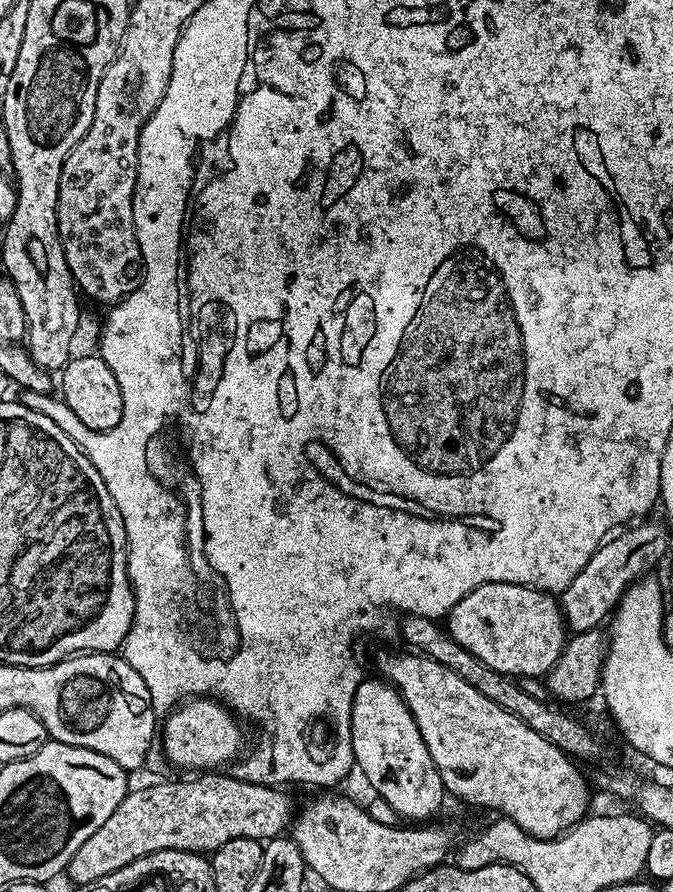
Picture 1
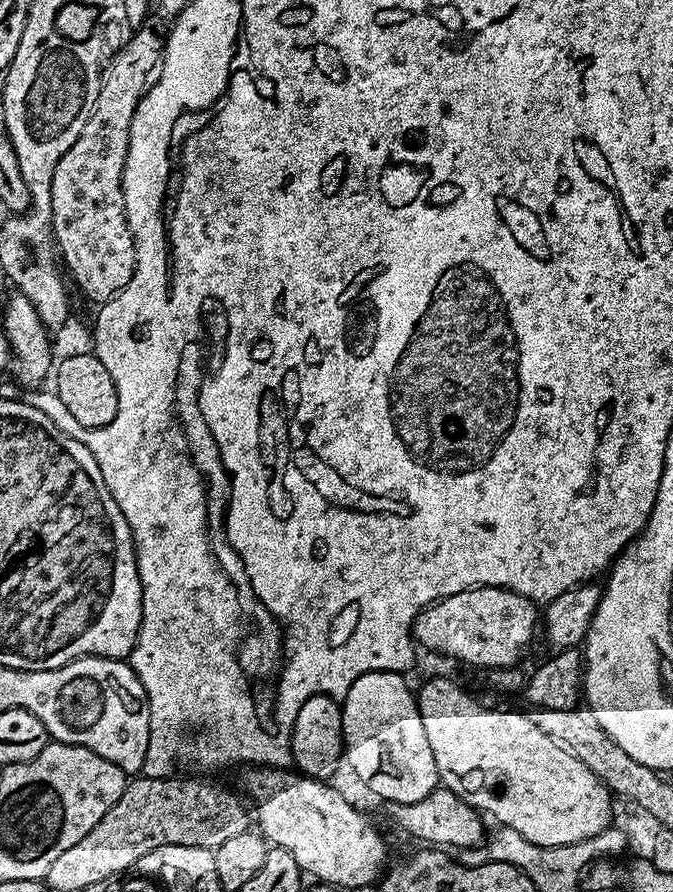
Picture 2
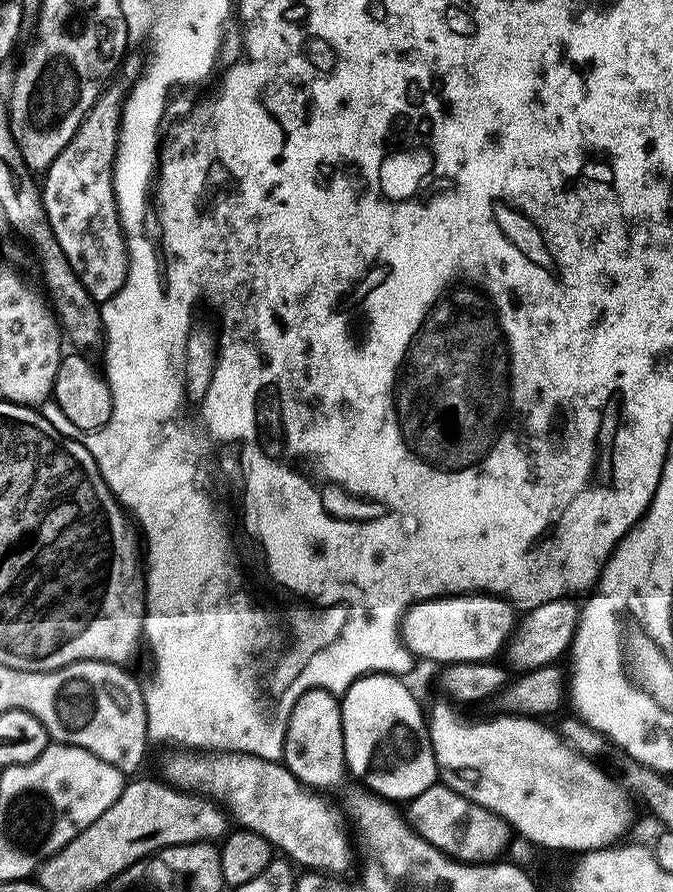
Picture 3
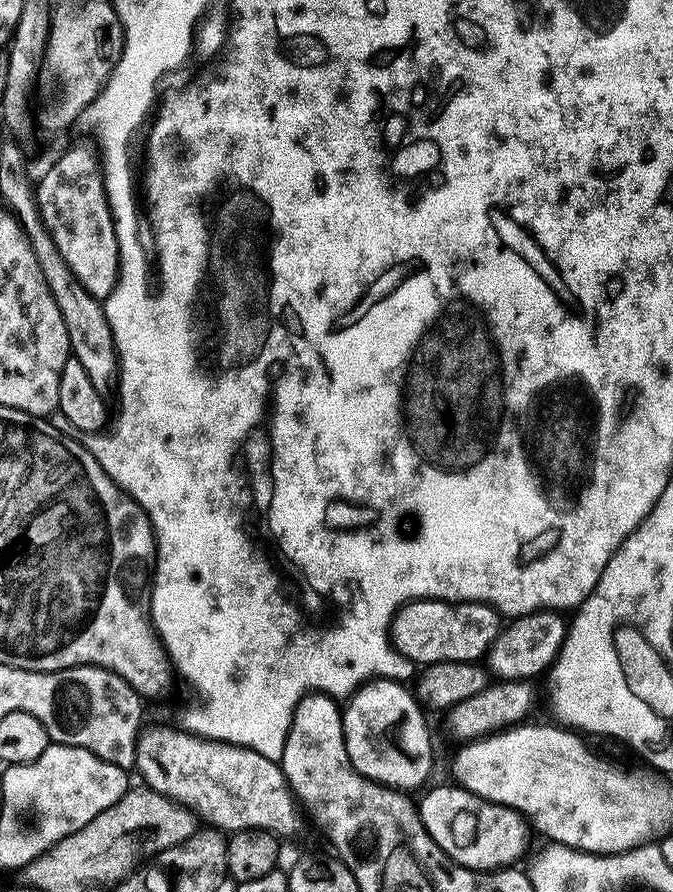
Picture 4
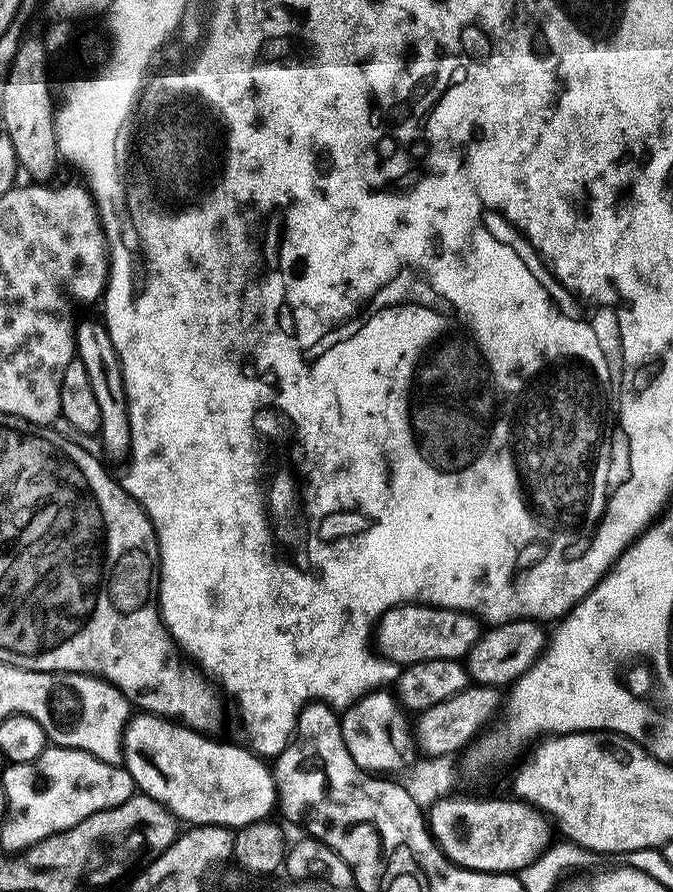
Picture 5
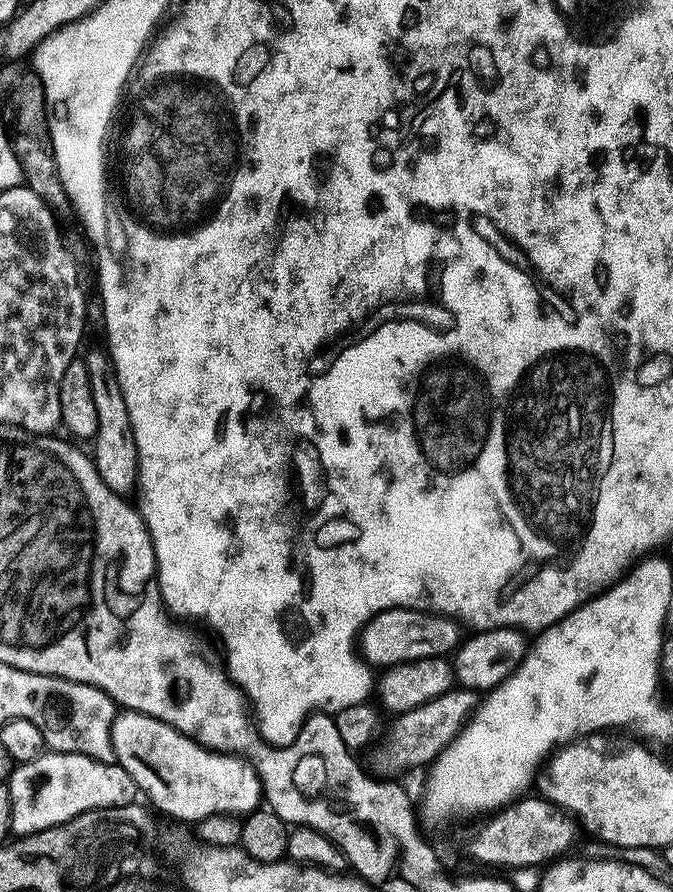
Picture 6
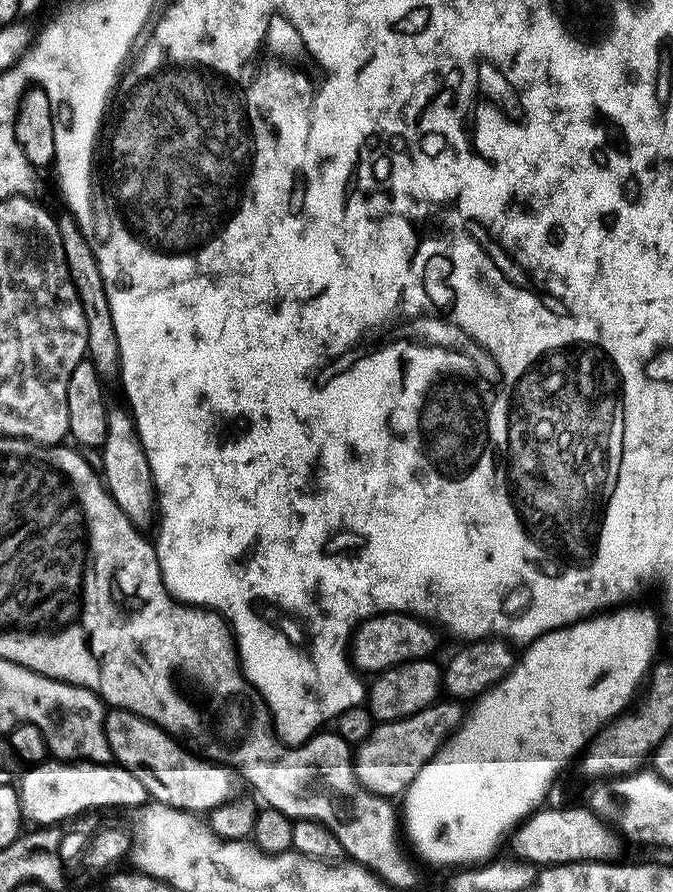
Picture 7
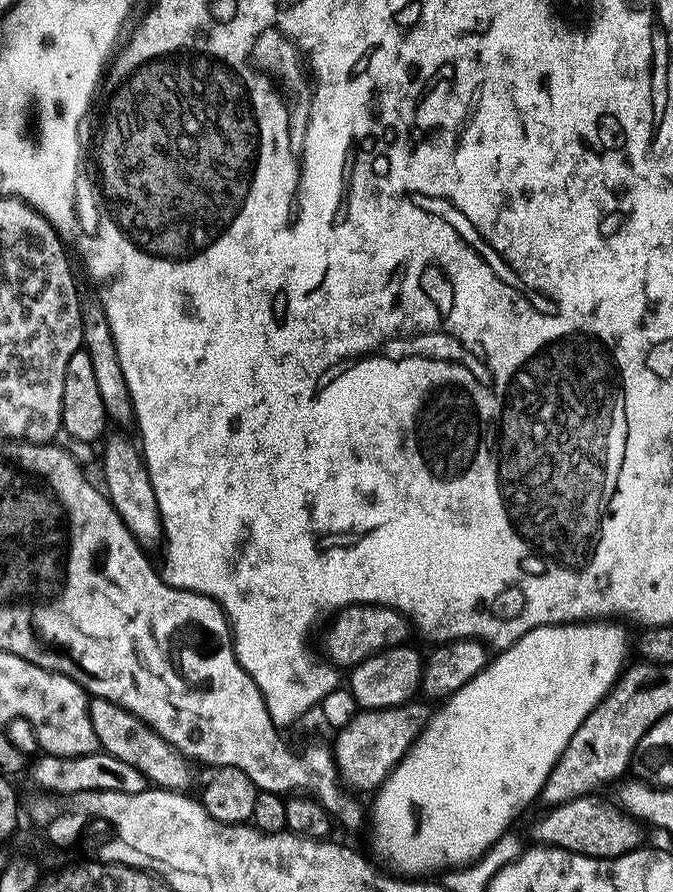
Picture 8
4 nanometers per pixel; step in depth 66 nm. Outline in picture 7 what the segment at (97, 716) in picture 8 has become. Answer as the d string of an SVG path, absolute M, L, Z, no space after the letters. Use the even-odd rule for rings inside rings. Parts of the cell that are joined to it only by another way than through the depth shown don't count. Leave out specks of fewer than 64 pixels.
M109 707L103 715L106 742L112 751L111 759L120 767L136 773L145 788L151 790L153 801L184 808L188 812L208 814L229 799L227 767L201 758L163 728L124 708Z

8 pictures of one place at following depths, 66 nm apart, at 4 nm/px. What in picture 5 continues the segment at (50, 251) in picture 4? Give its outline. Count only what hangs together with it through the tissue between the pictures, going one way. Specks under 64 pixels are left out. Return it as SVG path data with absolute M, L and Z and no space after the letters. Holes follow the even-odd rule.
M81 319L77 323L76 354L82 362L82 366L86 366L86 375L89 376L90 386L94 390L98 411L102 413L98 439L104 443L104 452L112 460L127 461L132 450L132 431L128 417L128 399L124 389L124 375L120 369L120 359L116 353L116 347L108 333L108 325L99 319L96 320Z

